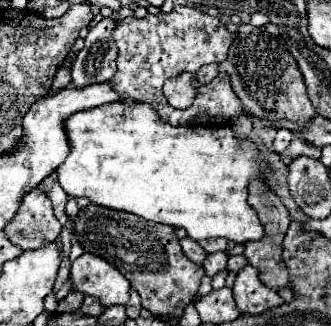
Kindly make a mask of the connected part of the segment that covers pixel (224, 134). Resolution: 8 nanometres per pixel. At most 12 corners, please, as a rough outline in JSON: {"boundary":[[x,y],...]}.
{"boundary":[[151,105],[71,115],[67,195],[263,239],[249,183],[275,171],[229,125]]}

